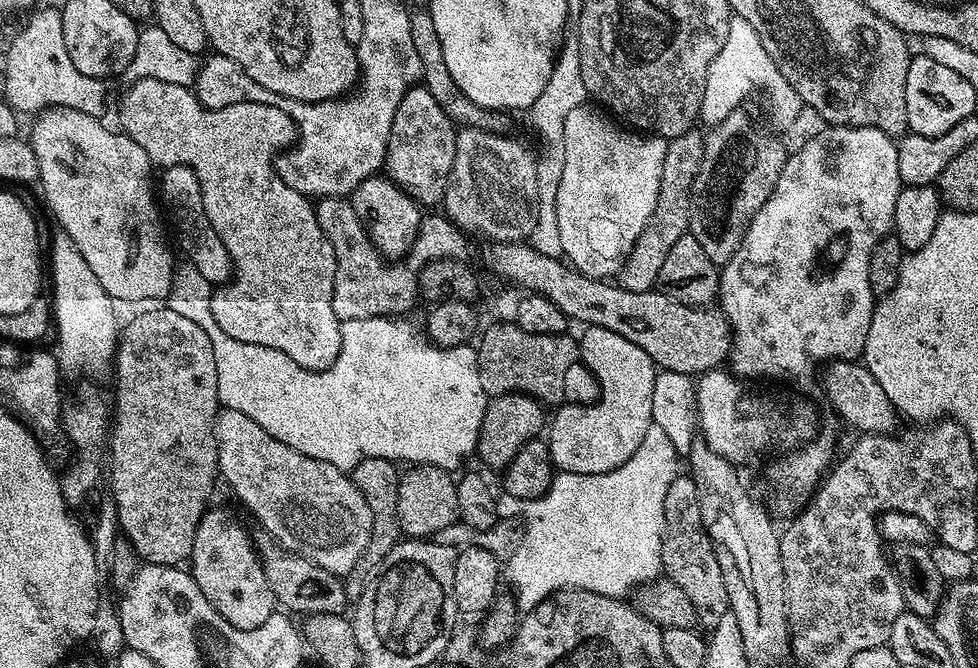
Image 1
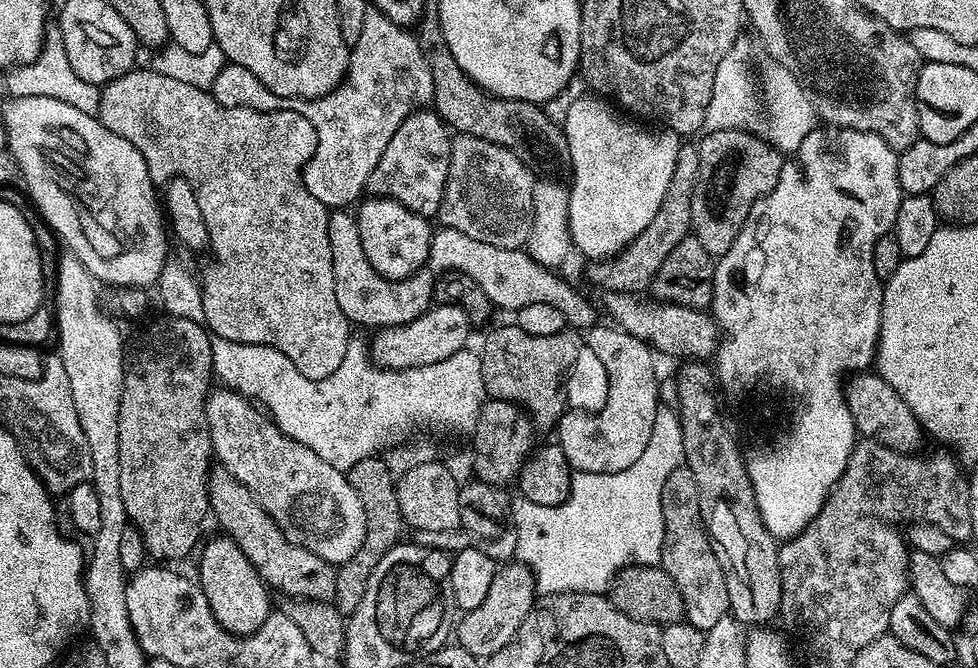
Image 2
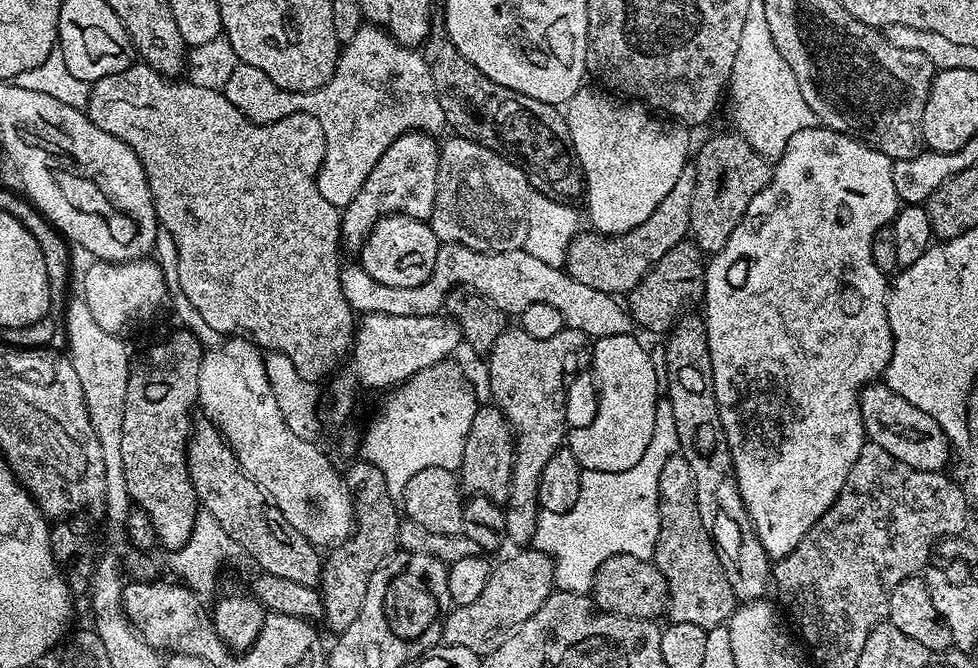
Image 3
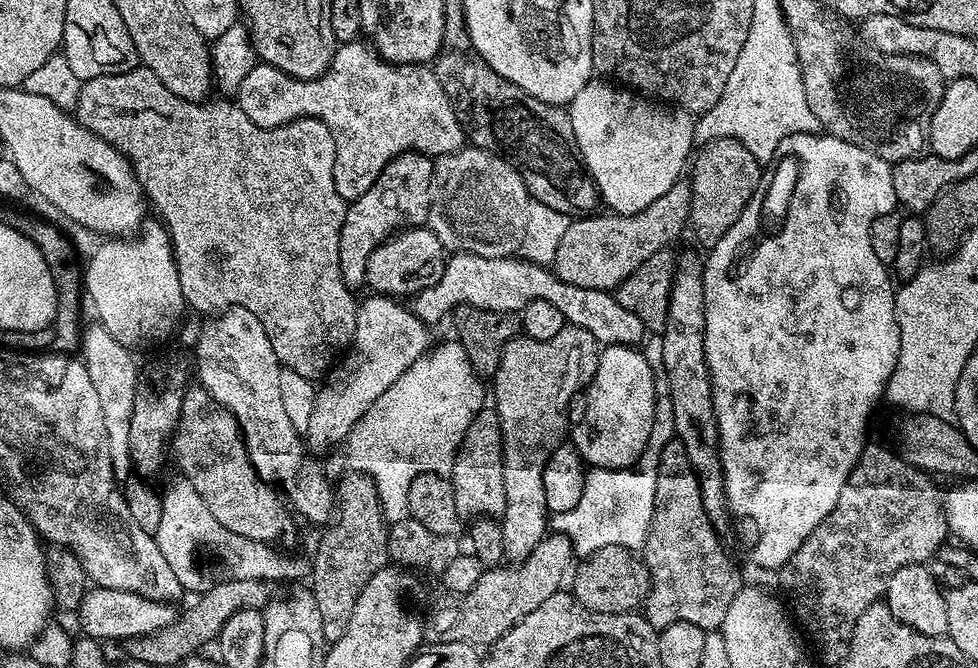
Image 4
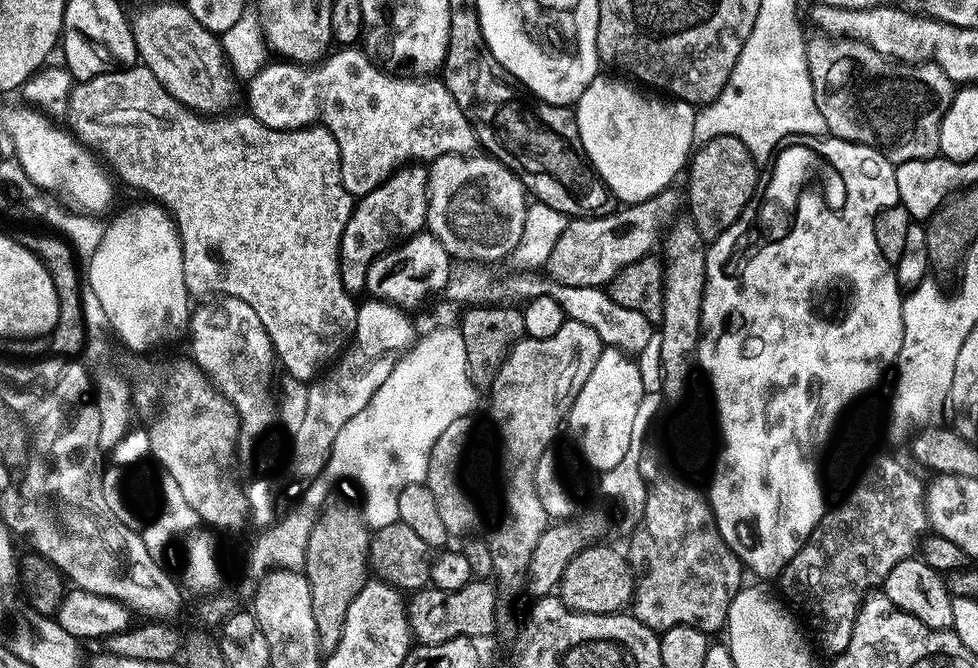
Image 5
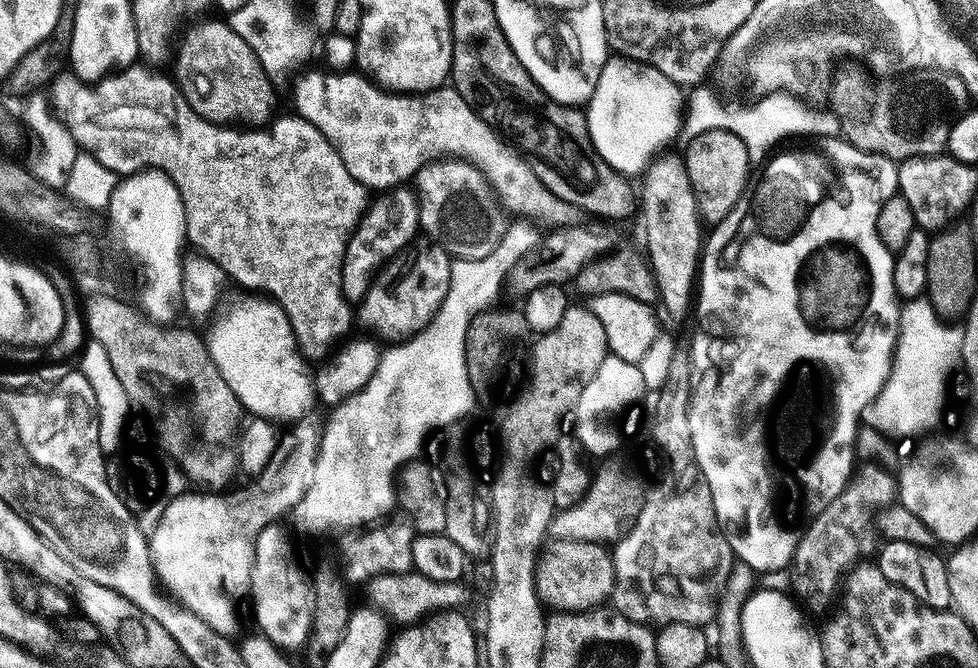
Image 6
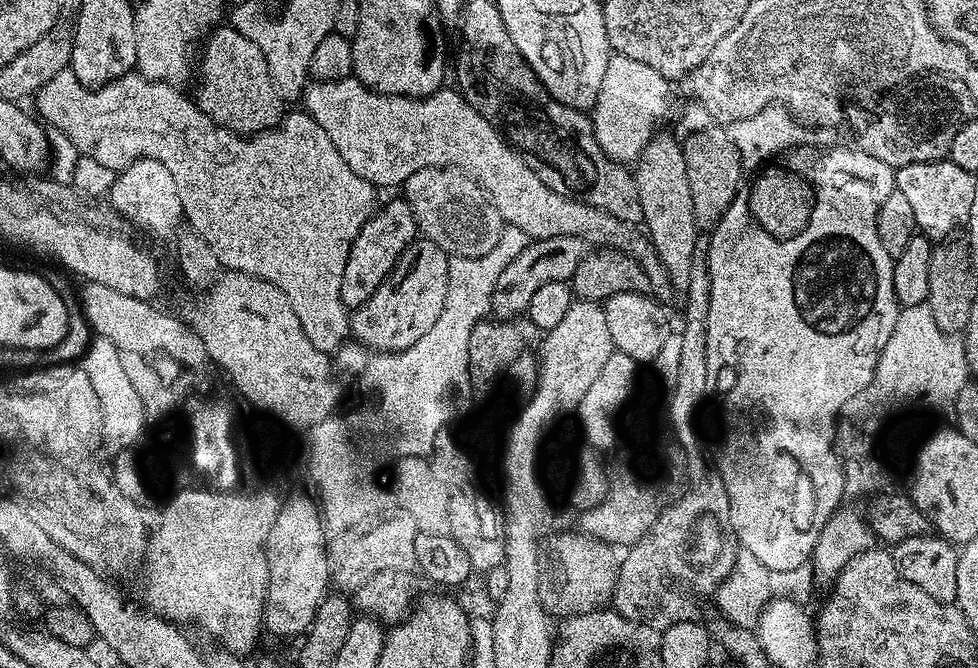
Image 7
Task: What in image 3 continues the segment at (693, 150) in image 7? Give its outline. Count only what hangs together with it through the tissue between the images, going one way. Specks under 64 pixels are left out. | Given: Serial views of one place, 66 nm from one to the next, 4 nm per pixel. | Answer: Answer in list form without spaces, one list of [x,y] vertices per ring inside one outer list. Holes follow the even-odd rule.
[[[731,135],[710,137],[694,156],[696,185],[690,206],[690,236],[705,254],[720,252],[730,242],[730,234],[742,222],[746,206],[754,202],[754,194],[761,192],[772,177],[773,165],[769,160],[740,135]]]

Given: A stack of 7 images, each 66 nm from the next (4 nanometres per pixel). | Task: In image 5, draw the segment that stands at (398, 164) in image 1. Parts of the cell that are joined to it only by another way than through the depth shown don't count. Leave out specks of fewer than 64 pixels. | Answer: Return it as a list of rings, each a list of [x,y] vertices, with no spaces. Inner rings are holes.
[[[420,162],[397,168],[377,188],[355,201],[350,222],[346,222],[346,230],[342,230],[340,243],[340,277],[347,292],[363,293],[366,289],[366,274],[372,263],[383,252],[425,231],[427,204],[428,169]]]

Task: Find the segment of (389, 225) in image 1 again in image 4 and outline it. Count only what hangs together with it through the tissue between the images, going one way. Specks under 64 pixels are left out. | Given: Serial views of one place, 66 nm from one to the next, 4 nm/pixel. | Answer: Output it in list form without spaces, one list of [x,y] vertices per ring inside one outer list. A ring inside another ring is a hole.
[[[428,226],[406,228],[378,246],[370,254],[370,262],[364,275],[367,287],[373,293],[389,298],[411,298],[422,290],[434,286],[442,278],[446,259],[445,248]]]

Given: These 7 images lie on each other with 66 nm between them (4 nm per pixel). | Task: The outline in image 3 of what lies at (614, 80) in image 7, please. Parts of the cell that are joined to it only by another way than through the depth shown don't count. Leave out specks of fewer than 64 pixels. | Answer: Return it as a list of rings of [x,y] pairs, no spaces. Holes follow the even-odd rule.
[[[582,86],[568,99],[564,112],[576,157],[584,171],[586,201],[588,200],[586,220],[587,223],[588,220],[592,223],[589,225],[595,231],[605,236],[621,236],[631,228],[637,228],[639,224],[646,222],[646,218],[654,214],[658,202],[662,202],[662,198],[666,198],[666,194],[674,190],[674,182],[678,182],[689,163],[688,147],[691,146],[692,140],[688,137],[689,129],[683,123],[665,122],[639,102],[625,102],[623,99],[613,98],[607,91],[595,92],[588,87]]]

